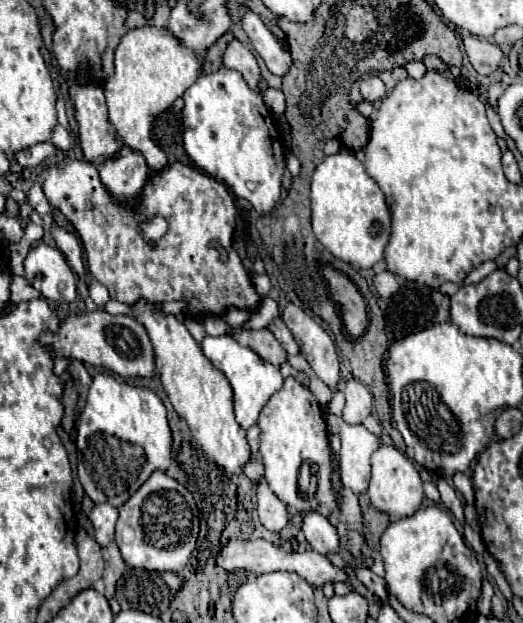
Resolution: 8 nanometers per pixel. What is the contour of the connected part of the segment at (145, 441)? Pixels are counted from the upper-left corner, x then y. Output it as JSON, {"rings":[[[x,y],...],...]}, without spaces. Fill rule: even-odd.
{"rings":[[[98,373],[92,381],[88,395],[86,395],[84,411],[77,421],[76,431],[77,449],[82,447],[82,443],[98,431],[118,435],[118,437],[122,435],[122,439],[126,439],[130,443],[142,443],[144,453],[146,453],[146,467],[142,469],[136,485],[134,485],[138,489],[152,472],[166,471],[170,467],[172,435],[170,435],[168,419],[166,419],[166,407],[160,401],[160,397],[146,387],[134,387],[134,385],[128,385],[120,379],[114,379],[108,373]],[[158,415],[162,415],[162,419],[158,419]]]}

